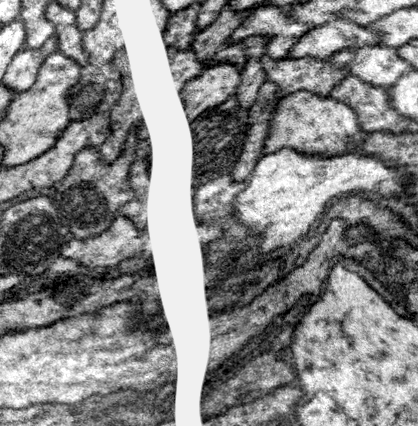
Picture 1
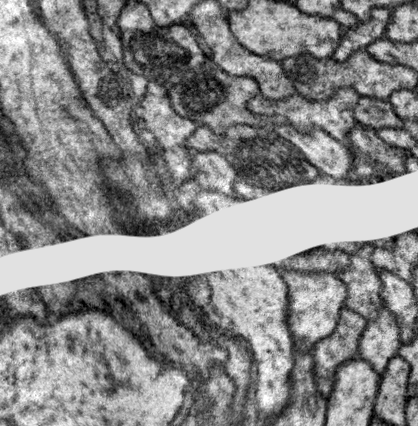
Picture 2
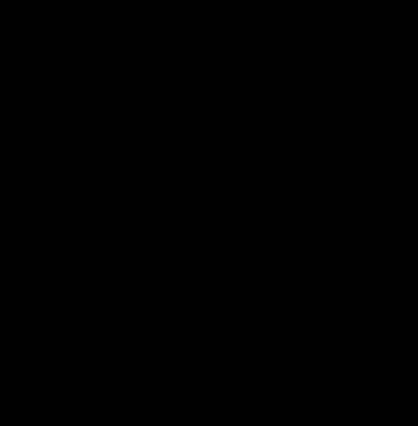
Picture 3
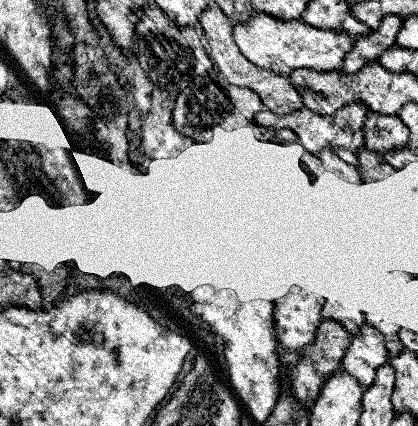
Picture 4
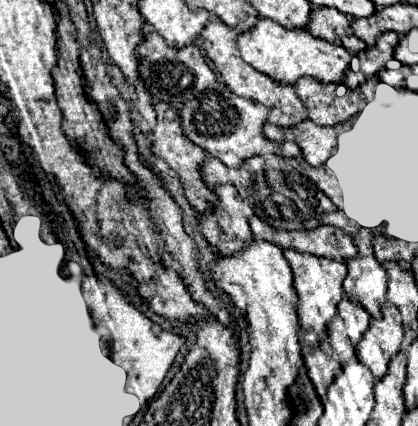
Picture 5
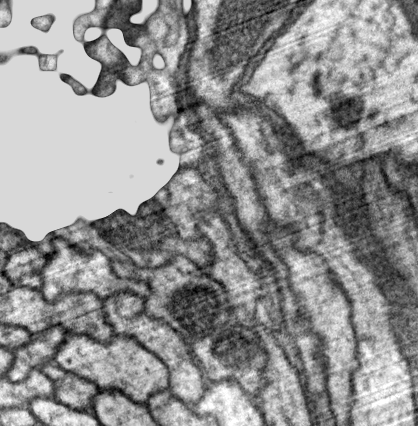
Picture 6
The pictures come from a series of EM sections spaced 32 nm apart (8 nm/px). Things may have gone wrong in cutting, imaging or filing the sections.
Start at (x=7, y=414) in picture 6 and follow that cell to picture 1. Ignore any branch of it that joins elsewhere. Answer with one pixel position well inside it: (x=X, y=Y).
(x=8, y=4)

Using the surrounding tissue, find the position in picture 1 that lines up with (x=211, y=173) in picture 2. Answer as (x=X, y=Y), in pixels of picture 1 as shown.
(x=222, y=198)

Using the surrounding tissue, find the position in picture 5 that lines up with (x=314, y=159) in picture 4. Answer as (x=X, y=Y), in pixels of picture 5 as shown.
(x=317, y=171)

